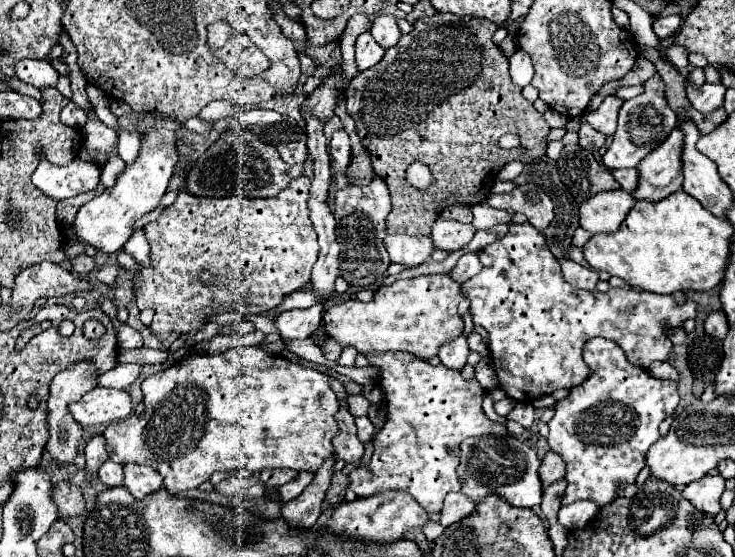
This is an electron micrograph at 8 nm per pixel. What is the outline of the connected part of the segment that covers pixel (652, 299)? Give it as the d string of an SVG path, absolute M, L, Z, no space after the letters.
M511 223L511 225L509 225L509 233L507 233L505 237L501 237L501 239L497 239L495 243L487 245L487 247L481 249L477 255L479 255L479 261L481 261L483 269L481 269L481 273L477 273L475 277L471 277L469 281L465 281L465 283L461 285L461 293L463 293L463 297L469 299L469 303L471 303L469 311L471 311L473 323L475 323L477 327L483 327L483 329L487 331L487 335L489 335L489 351L491 351L493 367L495 367L495 373L497 373L497 379L499 379L499 387L501 387L511 399L515 399L515 401L523 401L523 403L525 403L525 401L533 401L533 399L537 399L537 397L541 397L541 395L549 395L549 393L553 393L555 389L561 389L561 387L567 387L567 389L569 389L569 387L573 387L573 385L581 385L581 381L585 381L585 377L589 377L589 373L591 373L591 369L585 365L585 361L583 361L583 357L581 357L581 349L583 349L585 341L589 341L589 339L593 339L593 337L605 337L605 339L615 341L617 345L621 345L621 349L625 349L625 355L629 357L629 361L633 361L633 365L641 365L643 369L647 369L653 361L667 361L667 359L673 355L673 343L669 341L665 329L667 329L667 327L681 327L683 321L687 321L687 319L691 319L691 317L697 315L697 305L695 305L691 299L689 299L685 305L677 305L677 303L673 301L671 295L653 295L653 293L647 293L647 291L639 293L639 291L633 291L633 289L609 289L607 293L601 293L601 291L589 293L589 291L585 291L585 289L577 289L577 287L569 285L569 283L563 279L561 265L559 265L559 261L551 255L549 247L547 247L547 243L545 243L545 237L541 235L541 231L537 231L537 229L535 229L533 225L529 225L529 223L523 223L523 225Z

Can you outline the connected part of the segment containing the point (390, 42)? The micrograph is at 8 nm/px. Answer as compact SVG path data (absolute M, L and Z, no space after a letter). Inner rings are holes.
M377 15L373 21L373 27L371 27L371 35L383 49L391 49L393 45L397 45L397 41L401 37L397 19L391 15Z

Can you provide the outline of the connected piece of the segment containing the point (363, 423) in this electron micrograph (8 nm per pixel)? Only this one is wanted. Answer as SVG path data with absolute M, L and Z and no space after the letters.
M357 417L357 419L355 419L355 425L357 425L357 439L359 439L363 445L367 445L367 443L371 441L373 433L375 433L373 423L369 421L369 417Z

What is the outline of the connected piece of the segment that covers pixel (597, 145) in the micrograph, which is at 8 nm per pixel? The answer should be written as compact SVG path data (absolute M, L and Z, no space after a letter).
M587 123L581 125L581 129L579 129L579 145L581 145L583 149L595 153L595 151L599 151L599 149L603 147L603 143L605 143L605 135L603 135L603 133L597 133L597 131L595 131L593 127L589 127Z

